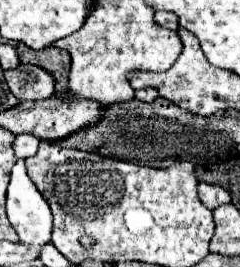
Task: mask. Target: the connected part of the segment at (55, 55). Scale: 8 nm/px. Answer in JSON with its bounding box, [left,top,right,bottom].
[16,44,70,96]

